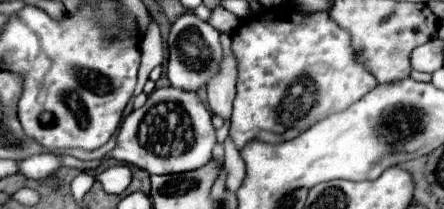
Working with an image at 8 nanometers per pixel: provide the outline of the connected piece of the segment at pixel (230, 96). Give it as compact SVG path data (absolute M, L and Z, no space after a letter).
M222 33L222 47L224 47L224 61L220 65L220 73L208 83L206 97L208 97L208 109L228 121L232 117L232 101L236 95L236 59L230 51L232 37L228 33Z

